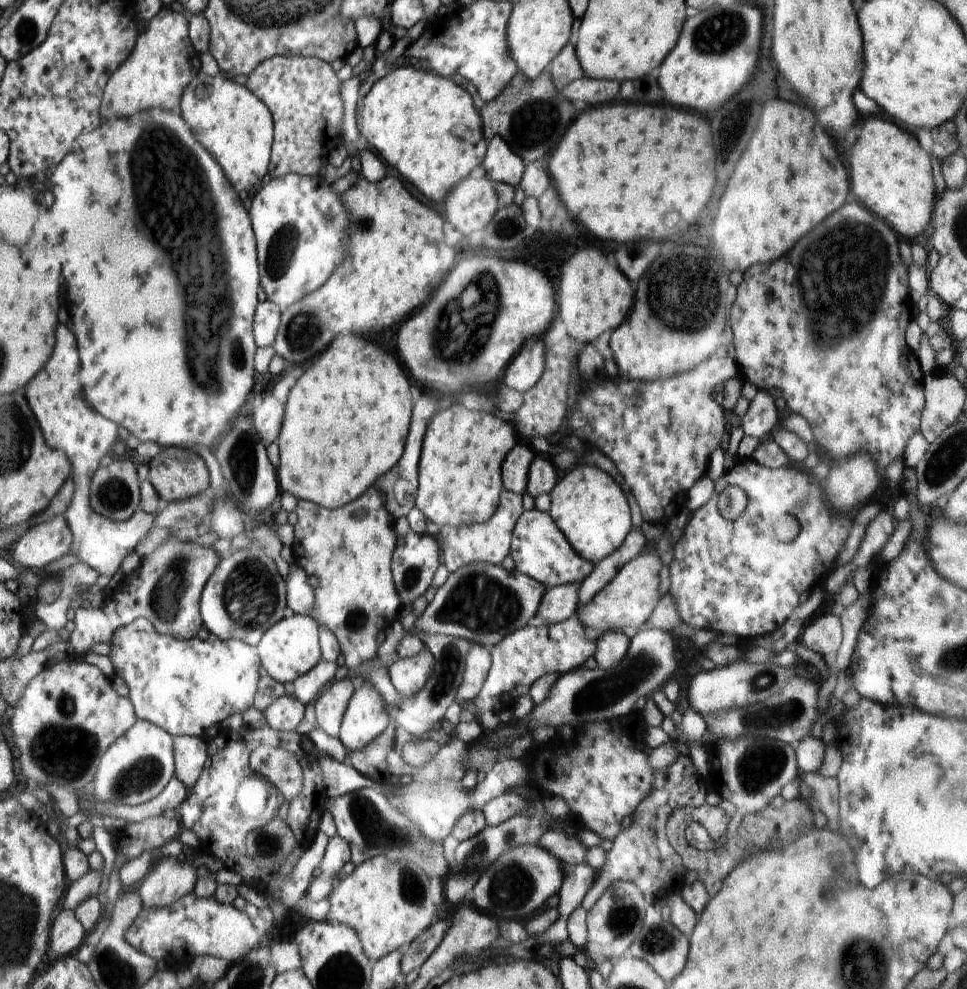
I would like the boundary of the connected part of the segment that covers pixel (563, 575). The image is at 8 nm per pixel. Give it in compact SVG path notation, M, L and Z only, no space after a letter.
M538 509L525 510L516 524L510 552L515 569L541 582L546 589L566 583L581 583L593 570L594 564L582 558L555 525L550 513Z

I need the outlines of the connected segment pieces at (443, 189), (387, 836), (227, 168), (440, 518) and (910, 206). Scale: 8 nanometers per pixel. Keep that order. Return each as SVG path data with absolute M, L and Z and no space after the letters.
M403 61L378 79L362 100L359 133L366 146L372 146L382 160L408 178L426 198L432 202L442 202L458 180L464 180L472 168L480 166L485 160L484 154L488 153L485 136L482 136L482 123L479 112L474 110L470 94L456 86L450 77L432 76L432 72L420 72L420 68L406 68Z
M367 788L355 790L340 796L328 798L330 800L329 812L334 817L336 823L337 834L349 843L351 850L351 862L358 866L365 860L375 856L385 856L391 861L399 862L403 867L403 862L414 862L420 868L424 868L424 872L428 876L444 876L446 874L446 860L444 860L444 850L442 846L433 845L419 830L418 827L409 822L409 820L395 808L391 800L382 790L377 788Z
M202 72L193 78L186 89L186 98L181 98L182 118L186 118L186 122L190 122L190 130L198 134L198 142L202 142L202 146L206 146L205 149L220 162L232 185L246 194L268 173L274 140L274 121L268 107L257 95L244 86L238 86L236 81L228 80L228 76L224 80L222 77L222 74L211 77Z
M461 402L439 407L430 421L430 434L426 434L426 454L422 454L422 494L418 495L418 510L438 526L461 527L483 523L500 508L502 478L500 468L506 455L516 444L514 428L494 413L470 411Z
M882 117L868 118L864 122L860 138L852 146L852 154L850 154L850 184L852 184L852 192L856 194L858 202L862 202L876 216L886 218L888 225L896 230L896 234L901 240L904 236L904 241L923 238L922 232L932 218L936 199L930 156L918 144L918 140L914 136L916 136L916 132L910 131L908 134L908 132L900 130L898 126L894 126L892 122L886 122Z

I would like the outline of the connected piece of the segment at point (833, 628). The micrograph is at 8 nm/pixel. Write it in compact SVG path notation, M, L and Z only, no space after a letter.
M819 613L802 629L800 643L822 656L832 654L843 642L843 631L842 619Z

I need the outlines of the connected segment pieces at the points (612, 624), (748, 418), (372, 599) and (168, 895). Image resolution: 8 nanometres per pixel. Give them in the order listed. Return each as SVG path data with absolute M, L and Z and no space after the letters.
M652 553L639 554L630 559L586 606L582 607L579 604L578 618L586 626L600 629L602 633L606 631L632 633L635 629L640 629L648 622L650 615L655 611L655 606L660 602L658 584L662 565L660 555Z
M758 391L741 418L741 429L752 438L767 439L774 431L774 426L778 424L779 406L776 404L776 394Z
M374 488L340 509L318 507L315 502L297 499L295 511L298 522L293 526L295 535L291 546L294 564L309 576L318 577L318 586L313 588L313 616L337 638L344 654L345 670L360 675L365 684L370 683L379 690L385 704L394 709L401 694L391 683L388 668L375 662L378 634L398 618L401 599L392 580L396 534L384 495Z
M161 857L153 869L136 886L144 909L171 907L174 902L194 890L197 864L178 863L177 859Z

